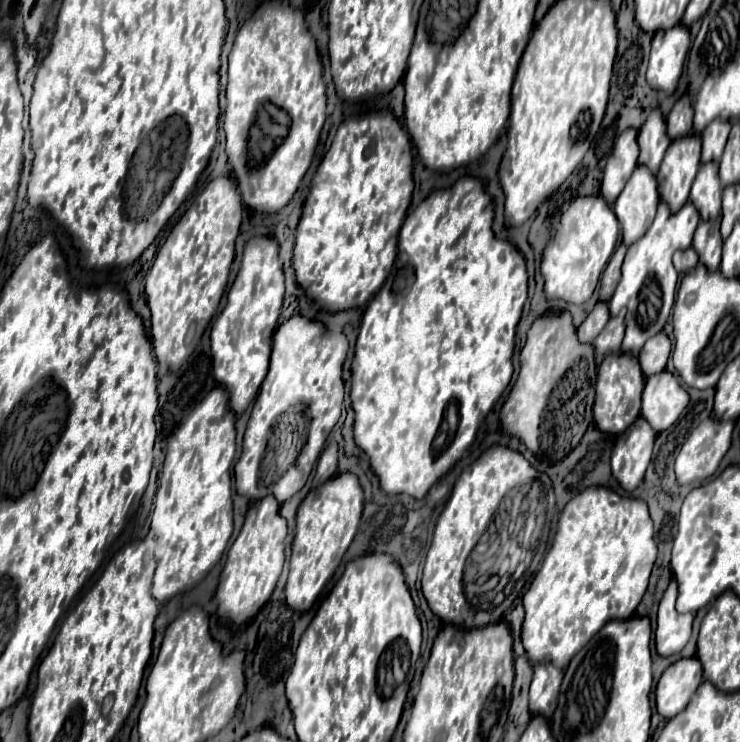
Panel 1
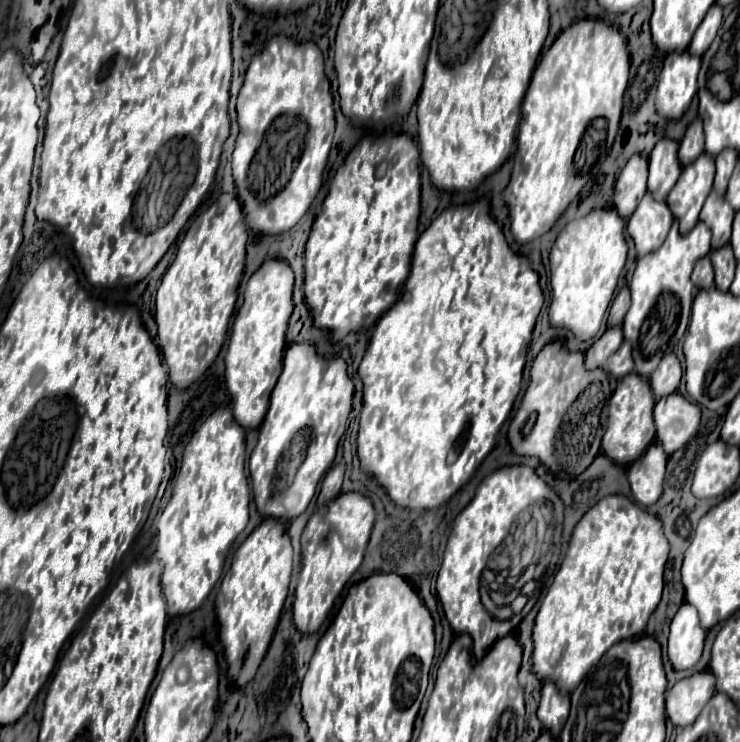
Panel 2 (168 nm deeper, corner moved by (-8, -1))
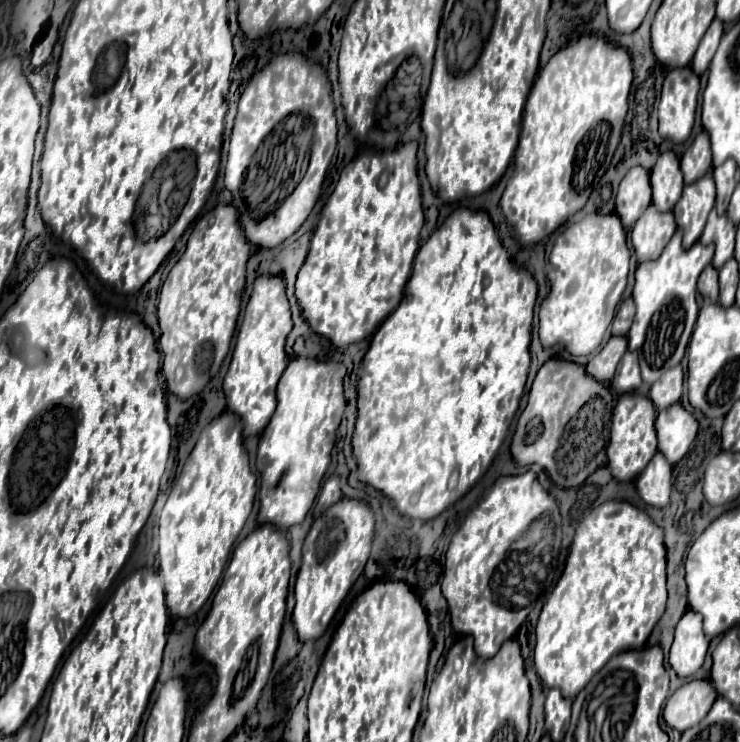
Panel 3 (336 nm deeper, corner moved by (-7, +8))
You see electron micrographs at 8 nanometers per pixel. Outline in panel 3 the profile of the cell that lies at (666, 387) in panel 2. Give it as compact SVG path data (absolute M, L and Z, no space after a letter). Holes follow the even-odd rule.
M680 366L668 370L658 382L652 384L648 398L654 402L658 412L680 402L680 398L682 398L682 384L684 384L684 374L682 374Z

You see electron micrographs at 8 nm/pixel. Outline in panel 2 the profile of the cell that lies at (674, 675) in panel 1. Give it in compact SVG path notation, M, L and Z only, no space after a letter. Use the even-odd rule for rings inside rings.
M711 671L693 673L677 681L665 693L665 713L673 725L691 725L705 703L715 693L715 675Z

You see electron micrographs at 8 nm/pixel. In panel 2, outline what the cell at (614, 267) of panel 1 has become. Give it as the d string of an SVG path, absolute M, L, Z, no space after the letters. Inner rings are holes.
M623 285L623 287L619 289L619 293L615 295L613 303L611 303L607 323L609 323L609 325L621 325L621 323L623 323L623 317L625 317L625 313L627 313L627 309L629 309L629 303L631 303L629 287Z

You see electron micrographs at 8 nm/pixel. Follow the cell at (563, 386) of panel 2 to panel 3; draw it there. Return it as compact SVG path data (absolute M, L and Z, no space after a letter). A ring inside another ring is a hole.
M556 358L548 360L536 374L536 380L534 380L530 396L528 396L528 406L518 420L518 426L516 426L516 432L512 438L510 452L516 460L516 464L518 466L538 464L548 474L554 474L554 452L560 446L560 438L562 438L566 422L570 418L574 418L578 414L578 410L596 396L602 396L608 400L612 396L612 392L604 384L590 378L582 366L578 366L574 362L556 360ZM534 424L542 424L542 432L536 432Z

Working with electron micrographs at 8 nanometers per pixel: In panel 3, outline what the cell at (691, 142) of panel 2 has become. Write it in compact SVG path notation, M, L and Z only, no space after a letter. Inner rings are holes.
M700 132L696 136L692 146L682 156L680 168L684 172L686 184L698 182L702 176L706 176L712 170L712 150L710 150L710 140L706 132Z

